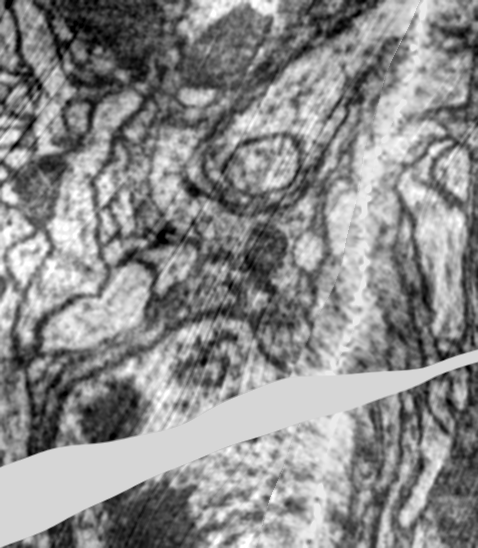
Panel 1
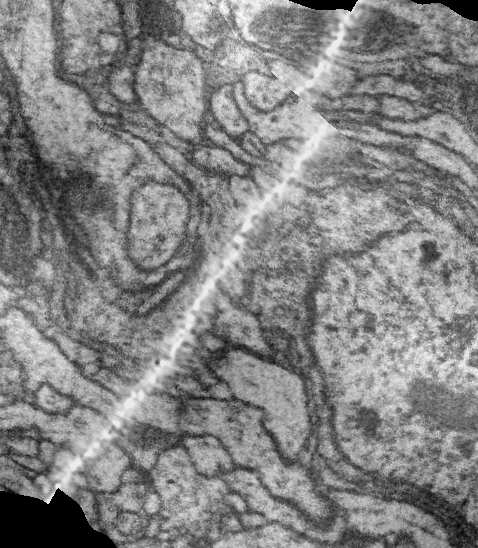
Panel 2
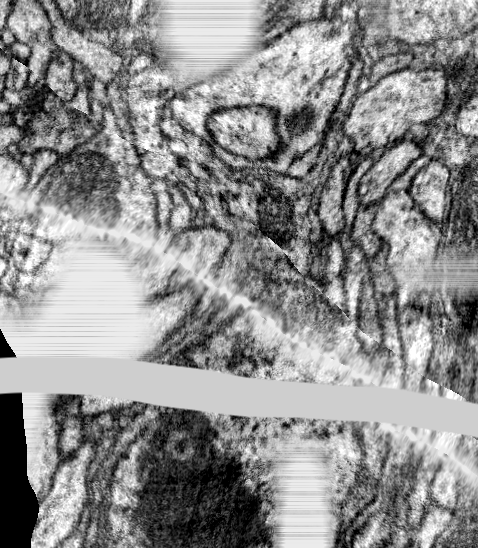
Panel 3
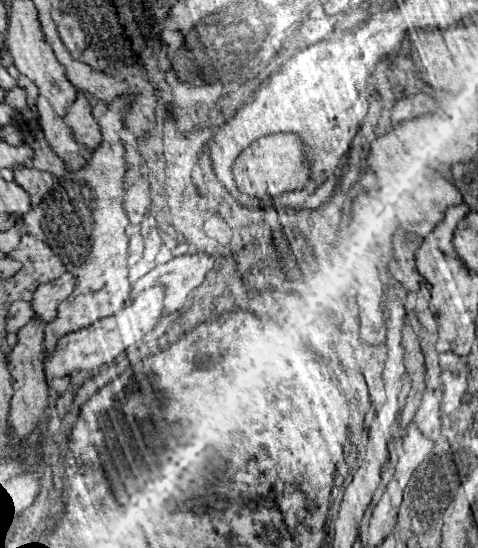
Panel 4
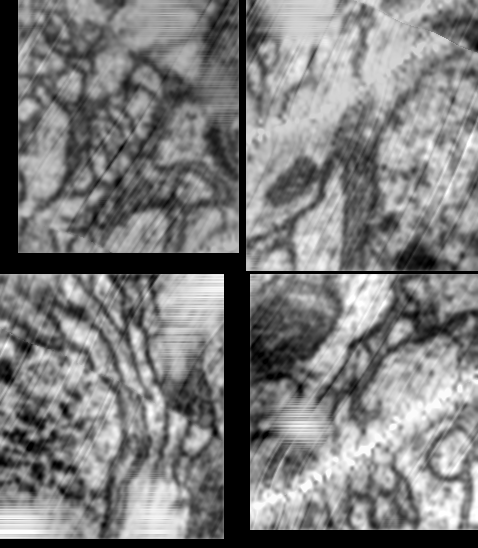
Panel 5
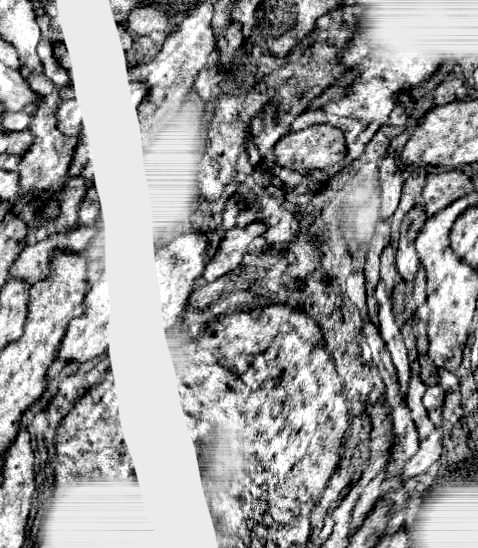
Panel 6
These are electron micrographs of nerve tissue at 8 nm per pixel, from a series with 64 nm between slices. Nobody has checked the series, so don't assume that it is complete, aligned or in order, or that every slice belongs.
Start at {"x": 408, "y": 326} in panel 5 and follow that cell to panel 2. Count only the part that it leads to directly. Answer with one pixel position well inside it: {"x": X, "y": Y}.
{"x": 121, "y": 82}

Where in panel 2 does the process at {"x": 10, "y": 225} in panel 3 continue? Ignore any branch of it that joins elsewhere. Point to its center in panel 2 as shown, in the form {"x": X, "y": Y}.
{"x": 201, "y": 499}

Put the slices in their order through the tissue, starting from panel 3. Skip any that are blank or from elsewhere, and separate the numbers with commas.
3, 4, 1, 2, 6, 5

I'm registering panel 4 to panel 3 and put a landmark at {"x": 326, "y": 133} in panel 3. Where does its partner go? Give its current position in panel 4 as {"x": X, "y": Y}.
{"x": 344, "y": 167}

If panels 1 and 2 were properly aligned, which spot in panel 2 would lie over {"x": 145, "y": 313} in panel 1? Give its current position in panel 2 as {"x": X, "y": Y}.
{"x": 292, "y": 375}

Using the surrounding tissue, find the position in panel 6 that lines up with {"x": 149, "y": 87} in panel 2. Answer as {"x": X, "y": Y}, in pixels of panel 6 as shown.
{"x": 450, "y": 116}

